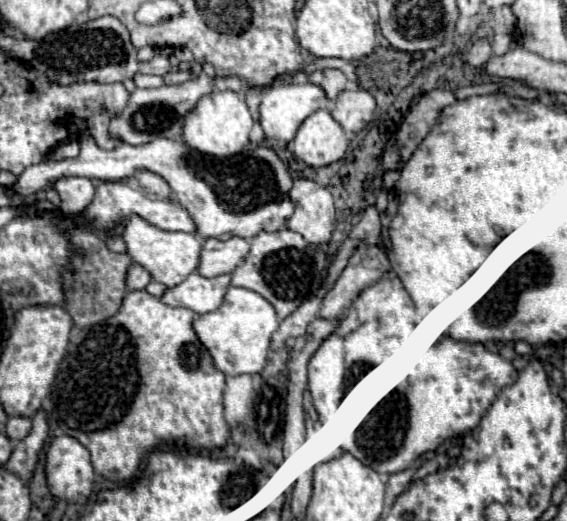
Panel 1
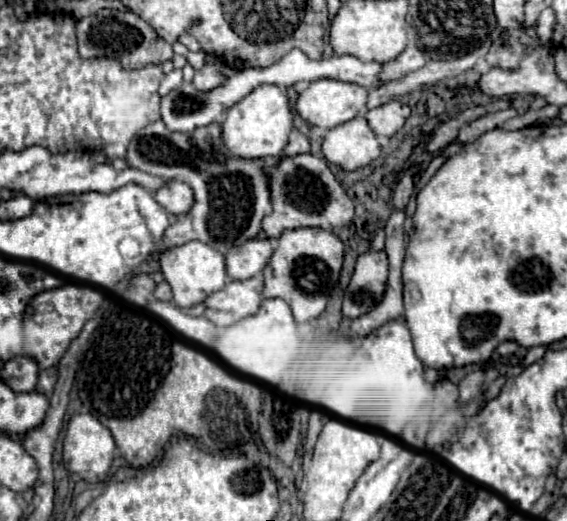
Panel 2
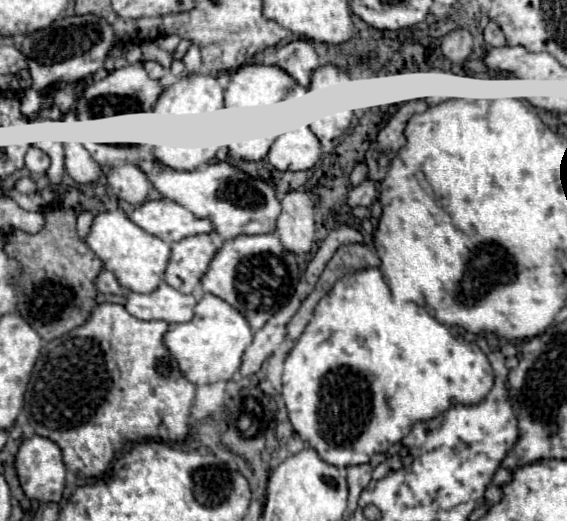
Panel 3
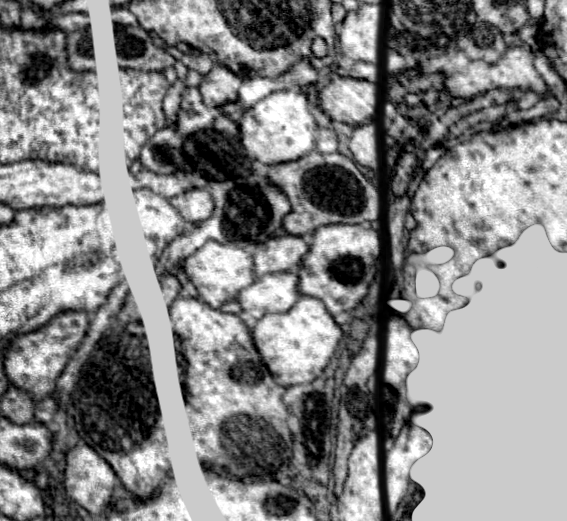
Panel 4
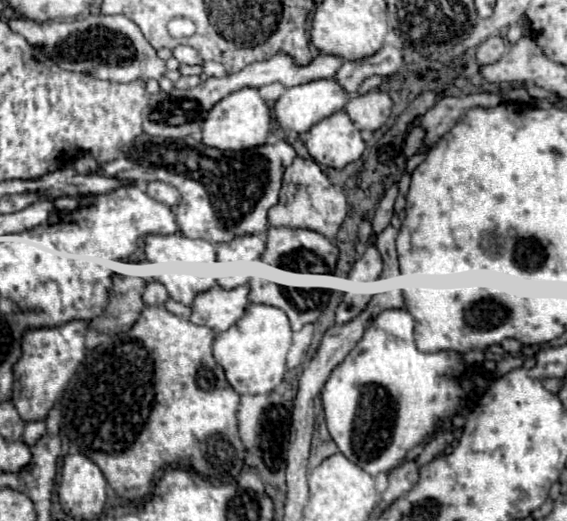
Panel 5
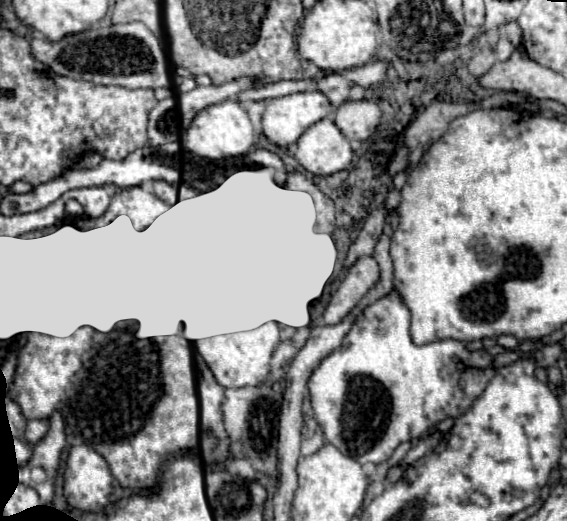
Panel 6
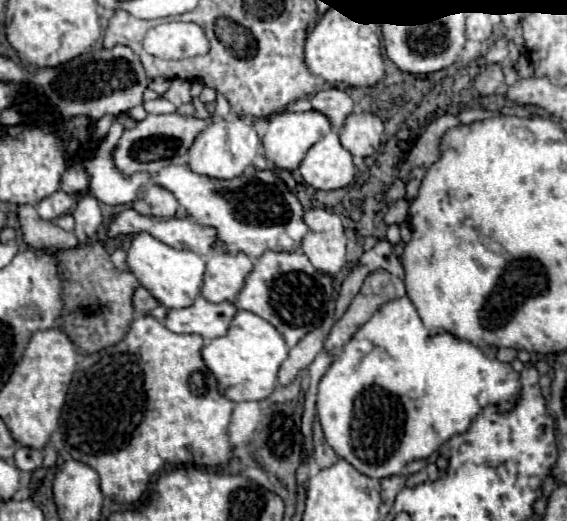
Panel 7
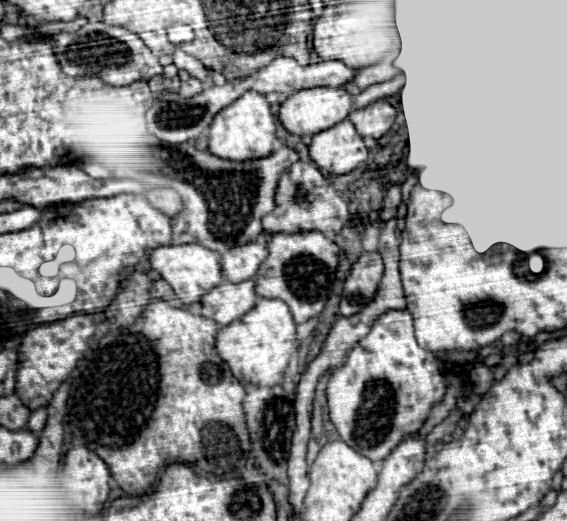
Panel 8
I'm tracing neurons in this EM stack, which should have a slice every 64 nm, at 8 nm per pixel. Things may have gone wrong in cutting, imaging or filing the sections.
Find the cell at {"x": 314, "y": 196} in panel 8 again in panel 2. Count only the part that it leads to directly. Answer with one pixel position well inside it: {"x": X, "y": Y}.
{"x": 303, "y": 192}

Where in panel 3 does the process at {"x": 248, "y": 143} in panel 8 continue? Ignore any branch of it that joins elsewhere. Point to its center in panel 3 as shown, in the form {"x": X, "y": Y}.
{"x": 188, "y": 107}

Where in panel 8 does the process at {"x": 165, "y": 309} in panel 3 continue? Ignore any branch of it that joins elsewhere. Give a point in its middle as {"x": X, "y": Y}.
{"x": 230, "y": 301}

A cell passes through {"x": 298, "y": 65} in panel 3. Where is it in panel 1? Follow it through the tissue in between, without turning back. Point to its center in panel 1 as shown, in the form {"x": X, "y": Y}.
{"x": 332, "y": 81}

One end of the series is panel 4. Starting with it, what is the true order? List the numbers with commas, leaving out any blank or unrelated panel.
4, 2, 8, 5, 6, 1, 7, 3

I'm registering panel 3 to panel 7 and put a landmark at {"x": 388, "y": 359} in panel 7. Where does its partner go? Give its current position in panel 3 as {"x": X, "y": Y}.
{"x": 356, "y": 338}

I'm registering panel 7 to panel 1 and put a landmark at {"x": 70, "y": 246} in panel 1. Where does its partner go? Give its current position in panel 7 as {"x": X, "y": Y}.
{"x": 83, "y": 271}

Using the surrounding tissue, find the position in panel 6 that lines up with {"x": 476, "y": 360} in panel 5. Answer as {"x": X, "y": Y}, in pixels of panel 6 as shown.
{"x": 471, "y": 355}

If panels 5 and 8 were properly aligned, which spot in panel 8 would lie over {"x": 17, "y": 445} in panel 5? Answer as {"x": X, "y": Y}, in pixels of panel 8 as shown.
{"x": 18, "y": 438}

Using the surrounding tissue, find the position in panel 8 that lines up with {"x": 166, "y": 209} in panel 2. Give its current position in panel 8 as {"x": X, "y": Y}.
{"x": 163, "y": 215}

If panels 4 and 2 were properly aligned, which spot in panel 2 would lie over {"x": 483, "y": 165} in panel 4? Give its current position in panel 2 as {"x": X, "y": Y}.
{"x": 500, "y": 168}

